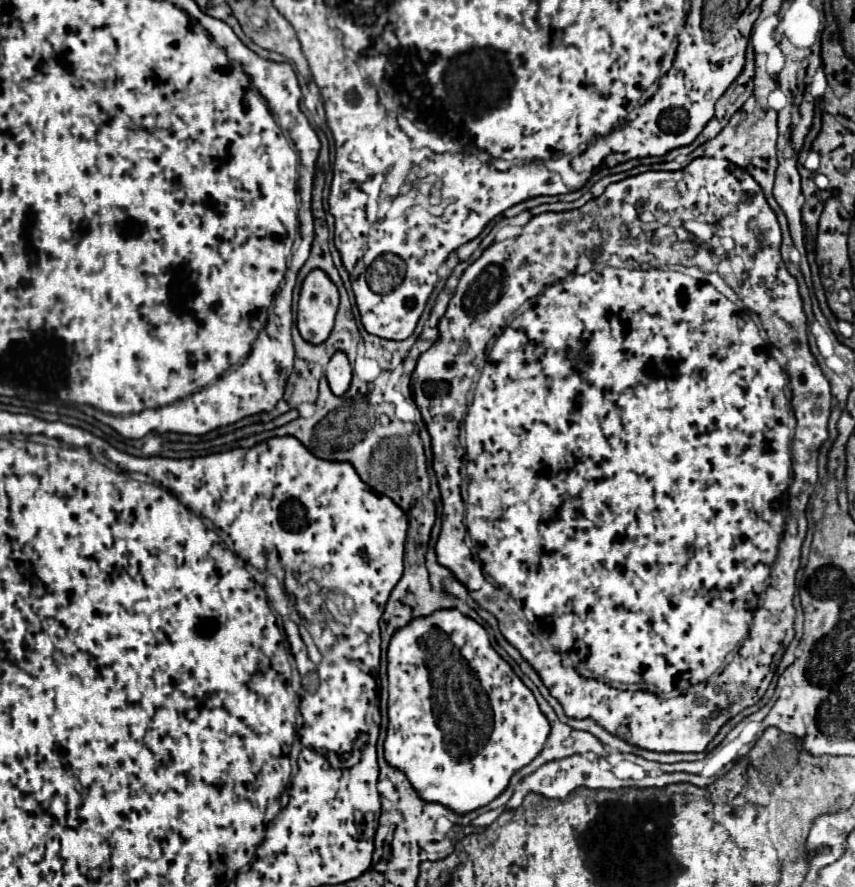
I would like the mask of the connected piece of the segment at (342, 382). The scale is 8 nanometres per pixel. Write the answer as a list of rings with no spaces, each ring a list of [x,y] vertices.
[[[337,352],[325,368],[325,378],[335,396],[343,396],[351,386],[351,364],[343,352]]]

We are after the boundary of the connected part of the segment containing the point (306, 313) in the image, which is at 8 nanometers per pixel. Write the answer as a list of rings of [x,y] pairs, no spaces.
[[[321,270],[309,272],[299,294],[297,328],[303,340],[311,344],[323,344],[335,324],[339,308],[339,292],[329,276]]]

